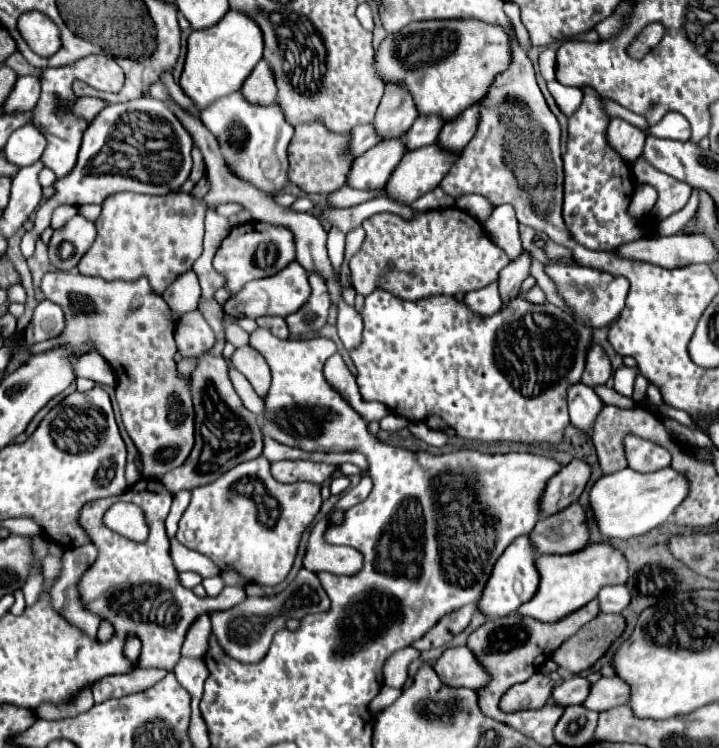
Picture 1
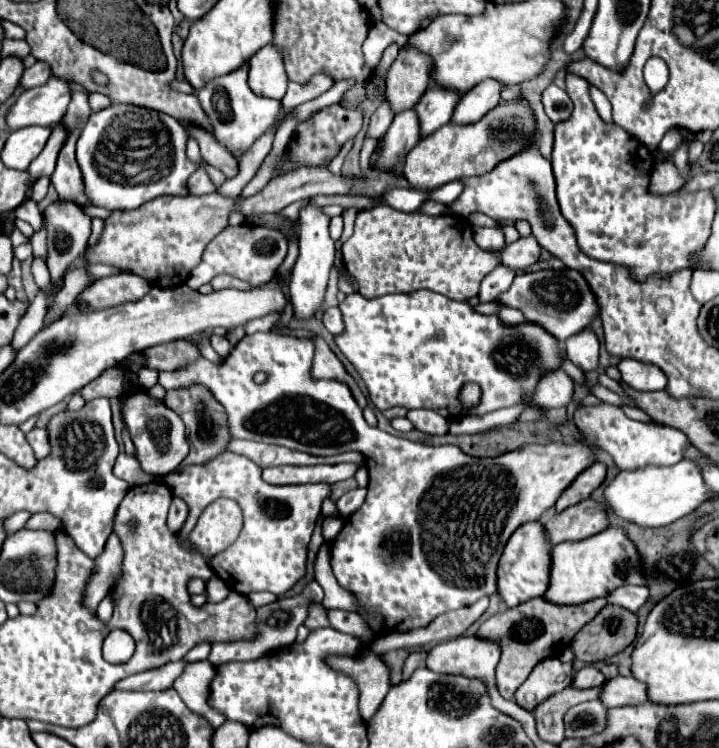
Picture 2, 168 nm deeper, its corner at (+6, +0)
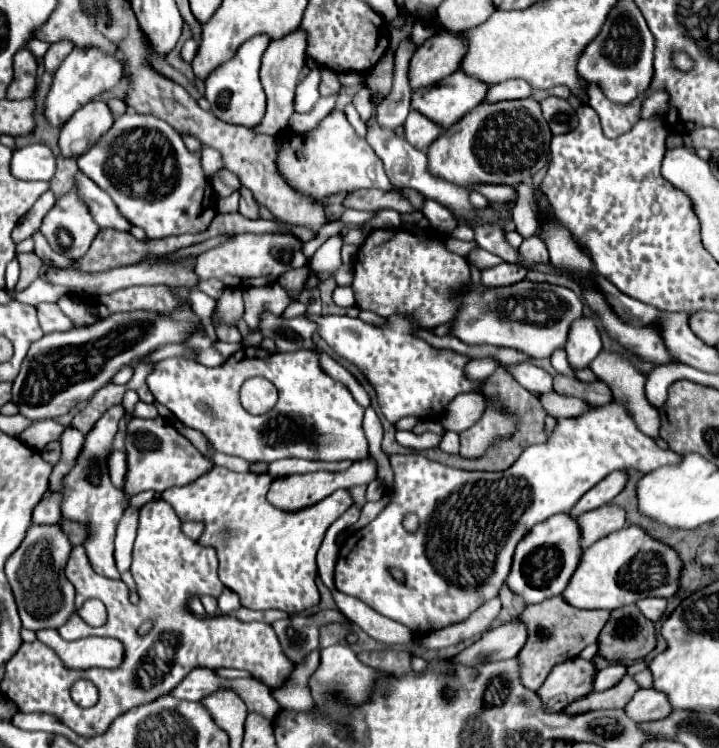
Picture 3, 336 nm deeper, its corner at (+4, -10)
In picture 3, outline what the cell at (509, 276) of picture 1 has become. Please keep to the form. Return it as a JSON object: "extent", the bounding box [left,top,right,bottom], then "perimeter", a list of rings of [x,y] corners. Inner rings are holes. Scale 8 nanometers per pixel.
{"extent":[520,234,548,264],"perimeter":[[[534,234],[530,238],[524,238],[524,242],[520,244],[520,256],[526,264],[538,264],[538,262],[548,262],[548,250],[544,240]]]}

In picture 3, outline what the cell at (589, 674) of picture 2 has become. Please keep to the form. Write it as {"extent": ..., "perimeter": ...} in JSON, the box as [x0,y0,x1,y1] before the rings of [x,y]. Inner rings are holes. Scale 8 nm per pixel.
{"extent":[594,664,626,690],"perimeter":[[[612,664],[596,674],[594,690],[608,690],[616,686],[624,676],[626,676],[626,664]]]}

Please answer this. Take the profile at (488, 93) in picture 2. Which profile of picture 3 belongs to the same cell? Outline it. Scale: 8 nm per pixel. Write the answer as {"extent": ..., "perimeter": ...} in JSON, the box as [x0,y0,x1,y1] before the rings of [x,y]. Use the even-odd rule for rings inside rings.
{"extent":[484,78,532,104],"perimeter":[[[518,78],[518,80],[506,80],[502,84],[490,86],[484,102],[494,104],[494,102],[500,102],[500,100],[508,100],[508,98],[520,100],[520,98],[528,98],[528,96],[532,96],[532,86],[526,80]]]}

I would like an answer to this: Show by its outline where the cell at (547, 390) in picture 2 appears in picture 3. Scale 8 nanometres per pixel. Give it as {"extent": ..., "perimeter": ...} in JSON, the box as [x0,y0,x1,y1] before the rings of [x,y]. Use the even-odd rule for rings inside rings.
{"extent":[500,362,552,396],"perimeter":[[[518,362],[518,364],[510,364],[510,366],[500,364],[500,366],[504,366],[506,372],[508,372],[520,386],[524,386],[526,390],[530,390],[532,394],[542,396],[542,394],[546,394],[546,392],[552,392],[552,376],[550,376],[546,370],[534,366],[532,362]]]}

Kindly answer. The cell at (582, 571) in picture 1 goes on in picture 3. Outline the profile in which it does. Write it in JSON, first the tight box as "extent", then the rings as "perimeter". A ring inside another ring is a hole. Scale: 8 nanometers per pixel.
{"extent":[562,526,682,610],"perimeter":[[[628,526],[584,550],[580,566],[562,596],[574,608],[616,610],[618,606],[634,604],[642,598],[670,598],[678,594],[680,574],[682,560],[672,546],[650,538],[650,534],[646,534],[640,526]]]}

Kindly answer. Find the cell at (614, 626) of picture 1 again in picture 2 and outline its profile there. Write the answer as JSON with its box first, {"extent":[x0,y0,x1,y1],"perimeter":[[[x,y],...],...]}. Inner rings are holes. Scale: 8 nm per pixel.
{"extent":[570,604,636,664],"perimeter":[[[608,604],[574,636],[570,650],[574,652],[576,660],[582,660],[586,664],[602,662],[632,644],[636,632],[636,614]]]}

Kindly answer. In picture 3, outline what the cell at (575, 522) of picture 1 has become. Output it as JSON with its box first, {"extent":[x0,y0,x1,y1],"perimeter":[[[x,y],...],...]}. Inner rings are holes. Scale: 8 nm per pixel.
{"extent":[578,504,626,548],"perimeter":[[[606,504],[596,510],[590,510],[578,518],[580,530],[582,530],[582,548],[592,546],[600,538],[624,528],[626,524],[626,512],[620,506]]]}

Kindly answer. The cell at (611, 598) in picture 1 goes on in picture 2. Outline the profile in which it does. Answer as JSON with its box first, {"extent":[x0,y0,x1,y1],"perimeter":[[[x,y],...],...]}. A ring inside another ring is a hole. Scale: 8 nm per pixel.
{"extent":[608,586,648,612],"perimeter":[[[624,586],[616,588],[612,596],[608,596],[608,604],[616,604],[622,608],[628,608],[630,612],[636,612],[648,598],[648,588],[646,586]]]}

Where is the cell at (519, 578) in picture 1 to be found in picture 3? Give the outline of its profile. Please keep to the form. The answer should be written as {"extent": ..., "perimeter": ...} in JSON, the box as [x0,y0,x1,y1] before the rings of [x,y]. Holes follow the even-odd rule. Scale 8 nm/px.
{"extent":[508,514,582,604],"perimeter":[[[570,514],[550,516],[548,520],[536,524],[518,544],[514,554],[514,564],[508,576],[508,586],[512,592],[520,594],[526,604],[538,604],[552,596],[558,596],[568,586],[574,568],[582,558],[582,542],[580,542],[580,526]]]}

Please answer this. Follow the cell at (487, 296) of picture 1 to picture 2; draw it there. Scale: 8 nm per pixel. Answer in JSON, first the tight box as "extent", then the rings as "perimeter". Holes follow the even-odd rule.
{"extent":[478,264,516,302],"perimeter":[[[500,264],[498,268],[494,268],[494,270],[482,280],[482,284],[480,284],[480,292],[478,292],[480,302],[492,302],[492,300],[496,300],[500,294],[504,294],[504,292],[510,288],[514,276],[516,276],[516,274],[514,274],[512,270],[508,270],[508,268],[504,268],[502,264]]]}

